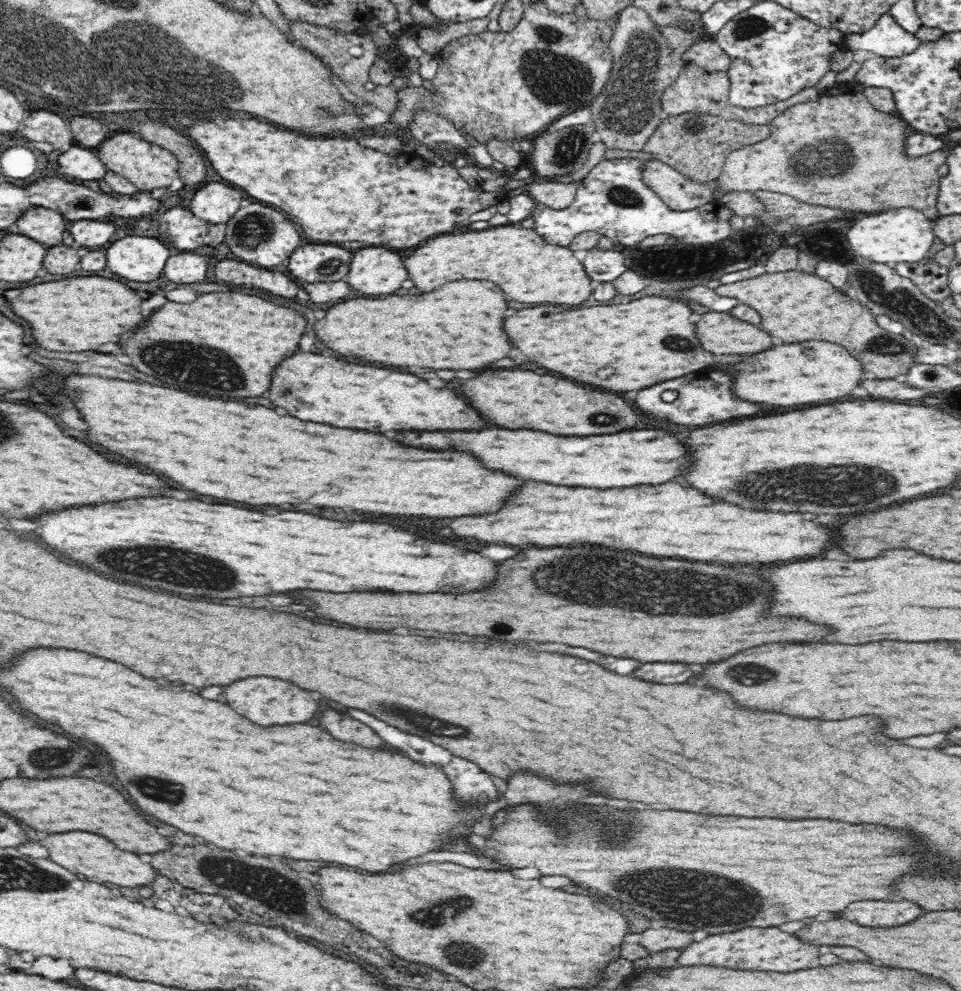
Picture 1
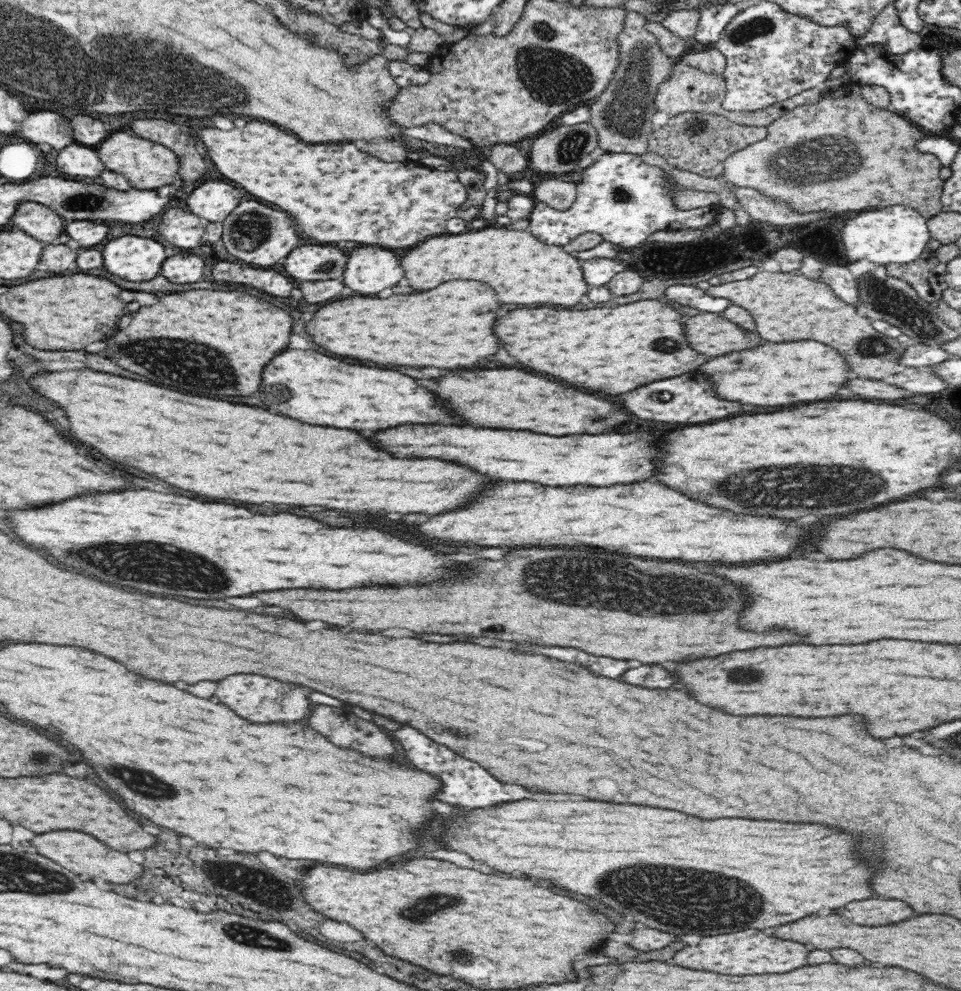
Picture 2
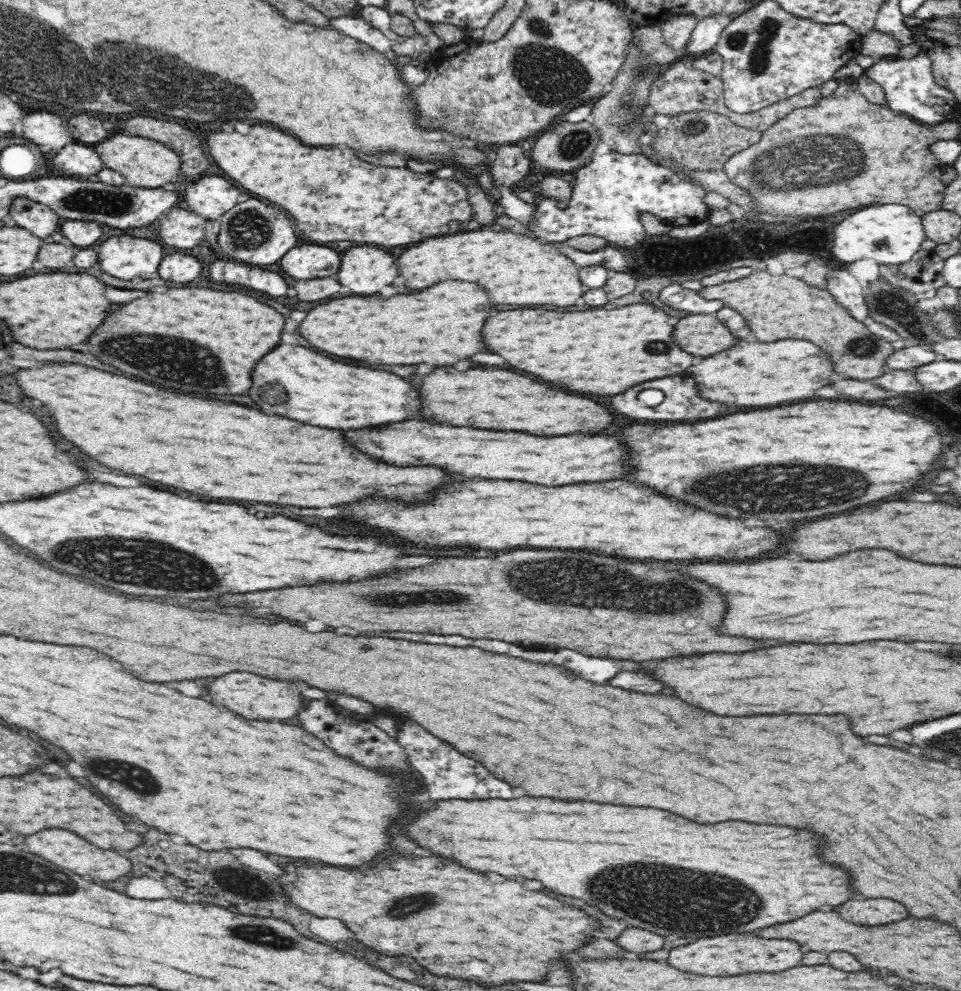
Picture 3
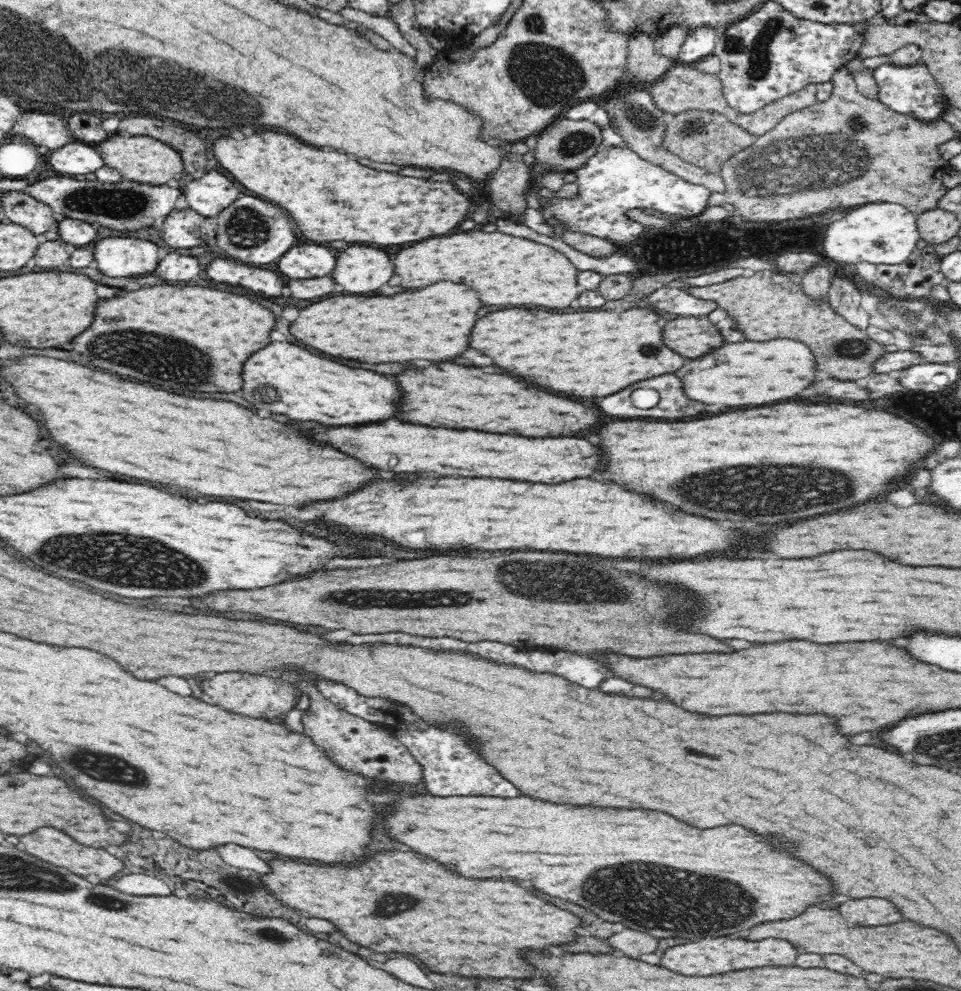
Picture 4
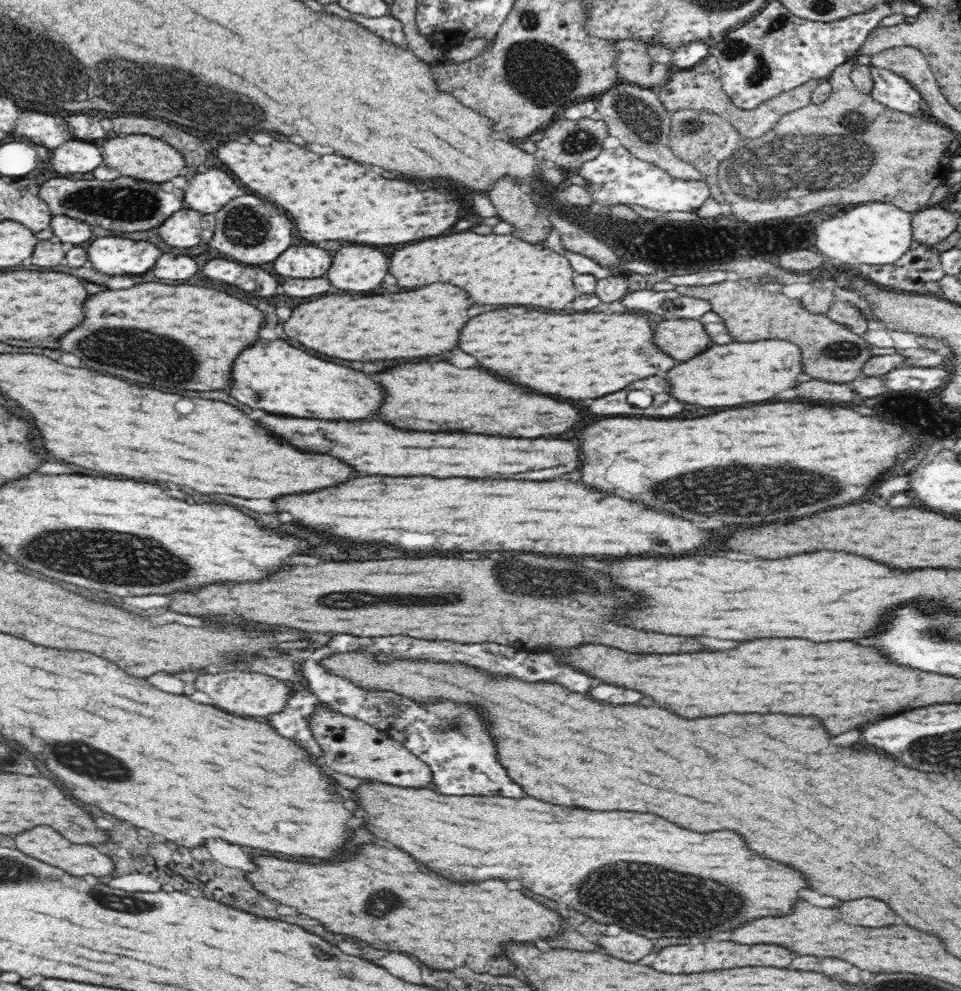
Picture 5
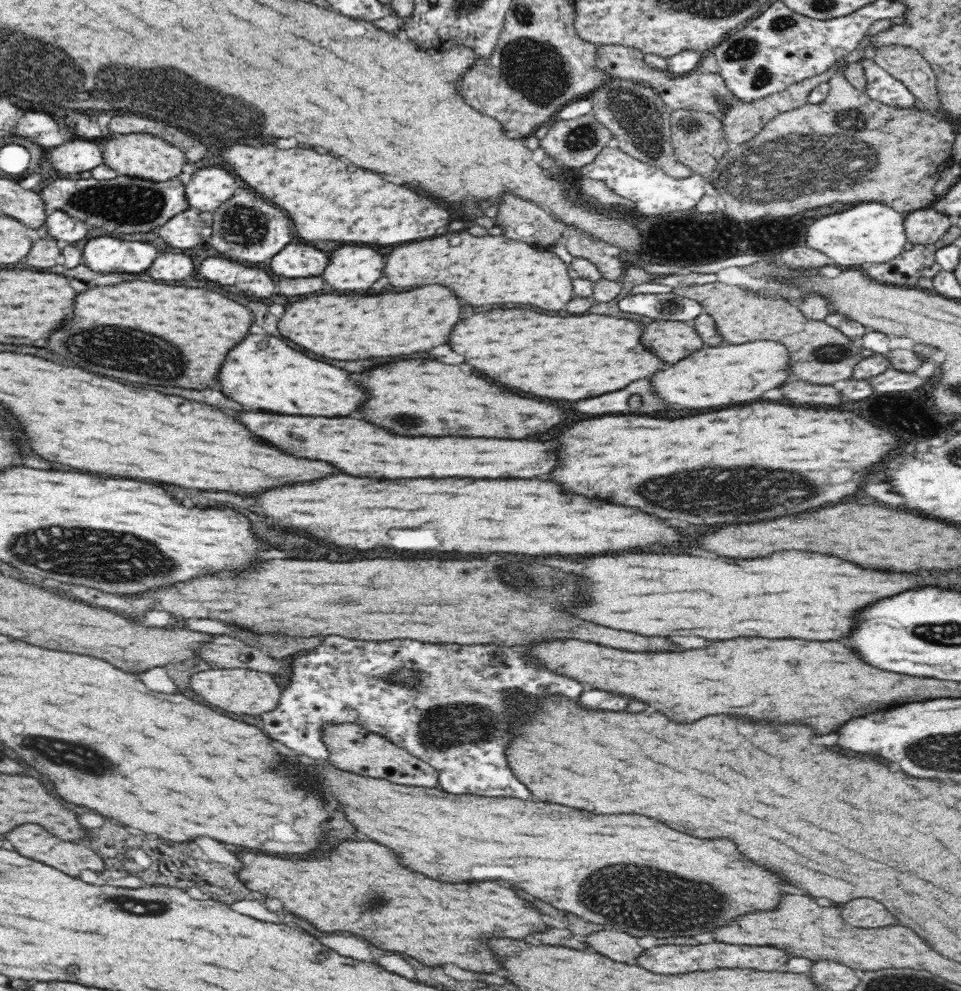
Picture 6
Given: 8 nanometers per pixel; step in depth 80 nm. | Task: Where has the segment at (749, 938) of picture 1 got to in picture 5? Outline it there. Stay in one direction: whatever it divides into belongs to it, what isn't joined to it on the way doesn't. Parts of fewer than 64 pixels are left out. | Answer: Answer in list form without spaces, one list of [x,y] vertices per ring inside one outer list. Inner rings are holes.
[[[700,942],[696,946],[688,943],[686,946],[668,945],[654,954],[650,966],[658,972],[668,974],[694,974],[694,972],[710,972],[710,970],[726,970],[726,968],[740,968],[740,966],[774,966],[774,968],[788,968],[796,956],[776,944],[756,944],[756,946],[742,946],[734,942]]]

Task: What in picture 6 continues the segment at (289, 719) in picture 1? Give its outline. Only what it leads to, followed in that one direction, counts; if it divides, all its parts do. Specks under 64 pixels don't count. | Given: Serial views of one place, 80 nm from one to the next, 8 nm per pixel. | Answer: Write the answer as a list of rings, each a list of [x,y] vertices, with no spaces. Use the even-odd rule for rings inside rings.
[[[234,668],[234,670],[206,670],[192,674],[192,690],[198,692],[206,702],[232,714],[260,716],[274,710],[280,699],[280,689],[270,674],[256,670]]]

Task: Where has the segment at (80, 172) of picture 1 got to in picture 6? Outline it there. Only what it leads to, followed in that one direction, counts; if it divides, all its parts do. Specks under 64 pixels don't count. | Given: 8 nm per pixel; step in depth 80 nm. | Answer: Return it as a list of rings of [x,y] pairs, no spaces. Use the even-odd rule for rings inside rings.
[[[71,138],[60,146],[48,148],[48,158],[58,172],[66,174],[91,171],[103,163],[99,146],[86,139],[76,140],[76,138]]]

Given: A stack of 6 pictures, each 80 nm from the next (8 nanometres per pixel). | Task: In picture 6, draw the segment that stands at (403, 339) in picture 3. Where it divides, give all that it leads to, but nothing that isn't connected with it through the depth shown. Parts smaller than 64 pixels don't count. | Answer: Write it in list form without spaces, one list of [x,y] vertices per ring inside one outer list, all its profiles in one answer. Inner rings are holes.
[[[424,286],[380,296],[322,294],[288,304],[280,318],[280,332],[284,338],[294,338],[294,344],[324,358],[364,360],[374,356],[416,354],[446,344],[452,326],[460,320],[458,314],[458,298],[444,286]]]

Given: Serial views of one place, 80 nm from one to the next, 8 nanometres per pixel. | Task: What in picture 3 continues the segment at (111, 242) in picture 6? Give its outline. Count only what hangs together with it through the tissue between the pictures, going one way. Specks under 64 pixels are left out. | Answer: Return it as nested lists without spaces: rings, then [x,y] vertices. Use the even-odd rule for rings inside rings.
[[[114,236],[100,244],[98,262],[100,268],[116,278],[152,278],[162,260],[162,246],[132,236]]]

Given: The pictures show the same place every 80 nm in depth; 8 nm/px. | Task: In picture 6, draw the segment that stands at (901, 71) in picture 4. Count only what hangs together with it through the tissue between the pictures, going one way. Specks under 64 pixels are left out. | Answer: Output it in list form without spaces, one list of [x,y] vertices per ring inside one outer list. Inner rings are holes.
[[[863,57],[858,63],[862,65],[862,71],[866,77],[864,92],[872,100],[898,108],[910,108],[919,103],[919,100],[912,95],[912,91],[904,83],[876,64],[874,59]]]

